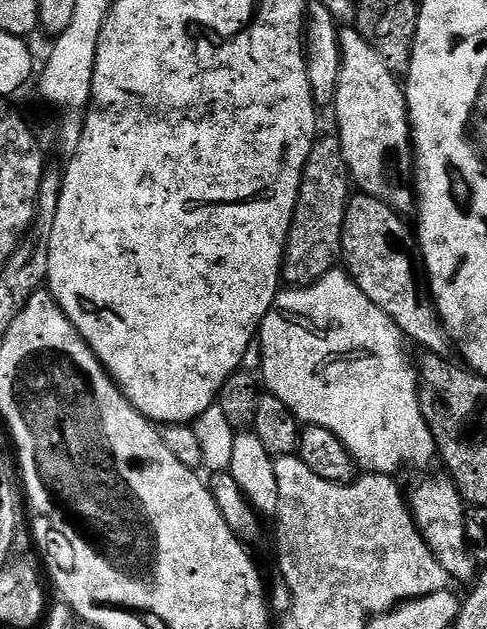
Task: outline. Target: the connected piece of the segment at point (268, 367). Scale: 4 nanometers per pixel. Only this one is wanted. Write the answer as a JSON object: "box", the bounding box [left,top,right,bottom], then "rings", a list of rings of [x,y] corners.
{"box":[260,269,437,475],"rings":[[[333,269],[326,275],[320,277],[314,283],[306,286],[291,286],[289,289],[279,290],[274,303],[270,306],[270,311],[264,317],[260,328],[260,343],[262,339],[262,373],[260,377],[265,390],[276,396],[277,399],[284,399],[290,411],[297,413],[299,422],[322,426],[331,431],[332,434],[340,439],[341,443],[347,448],[353,460],[357,462],[359,468],[369,474],[394,475],[402,467],[418,467],[420,469],[428,466],[433,457],[437,456],[437,443],[431,432],[430,425],[423,413],[420,392],[420,375],[410,359],[406,347],[408,348],[405,336],[401,329],[379,306],[376,306],[354,283],[349,272],[342,269]]]}

